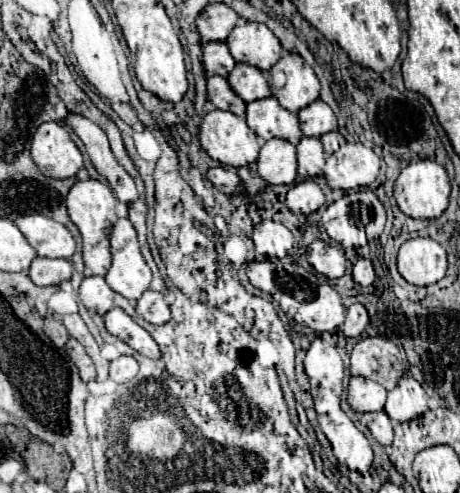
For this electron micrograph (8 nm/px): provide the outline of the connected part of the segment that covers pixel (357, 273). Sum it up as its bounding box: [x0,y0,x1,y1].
[352,259,376,287]

